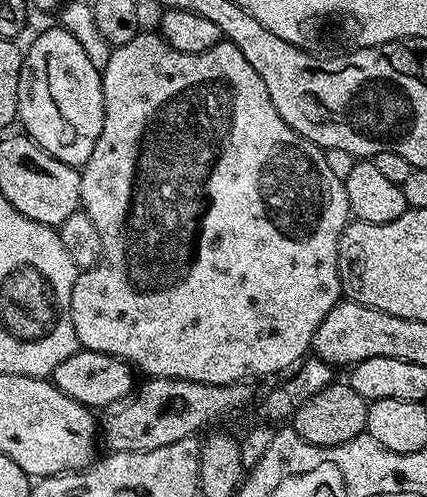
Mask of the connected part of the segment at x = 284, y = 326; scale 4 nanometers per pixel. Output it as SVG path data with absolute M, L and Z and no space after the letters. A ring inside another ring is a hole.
M141 30L130 42L117 44L110 54L110 62L102 69L100 78L102 82L102 94L104 95L104 121L102 122L102 134L98 138L98 146L94 146L94 154L82 165L80 172L80 202L82 210L90 214L90 219L94 221L94 227L98 230L98 235L102 237L102 254L100 262L94 268L83 269L77 275L74 282L74 294L70 298L70 310L74 318L74 334L78 334L80 348L98 354L110 354L119 360L125 360L132 365L137 373L145 372L143 375L148 378L165 376L175 380L189 380L190 382L206 382L207 384L239 384L251 381L251 376L272 376L275 372L287 373L293 366L299 365L301 361L309 355L312 347L312 339L322 326L322 318L334 310L334 306L340 303L342 293L340 290L340 263L338 262L338 242L344 227L350 222L348 211L348 199L344 189L344 181L338 179L330 171L330 165L326 163L324 149L314 142L302 138L295 132L288 123L274 110L274 102L270 98L270 90L266 90L266 82L262 82L262 77L258 75L258 70L246 62L242 50L234 46L231 40L221 39L220 43L210 46L210 50L199 52L198 54L186 54L182 50L174 50L160 37L159 34L148 33L148 30Z

